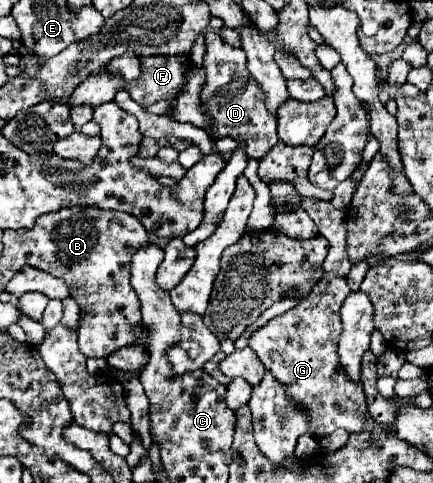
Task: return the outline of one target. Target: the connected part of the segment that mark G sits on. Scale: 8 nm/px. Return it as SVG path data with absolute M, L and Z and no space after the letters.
M325 272L307 298L299 300L287 314L271 318L249 338L249 348L259 356L263 366L273 372L273 378L285 386L289 400L309 412L311 434L319 440L337 428L355 432L365 426L367 408L363 388L343 374L337 358L337 342L341 334L339 310L349 292L345 276Z

